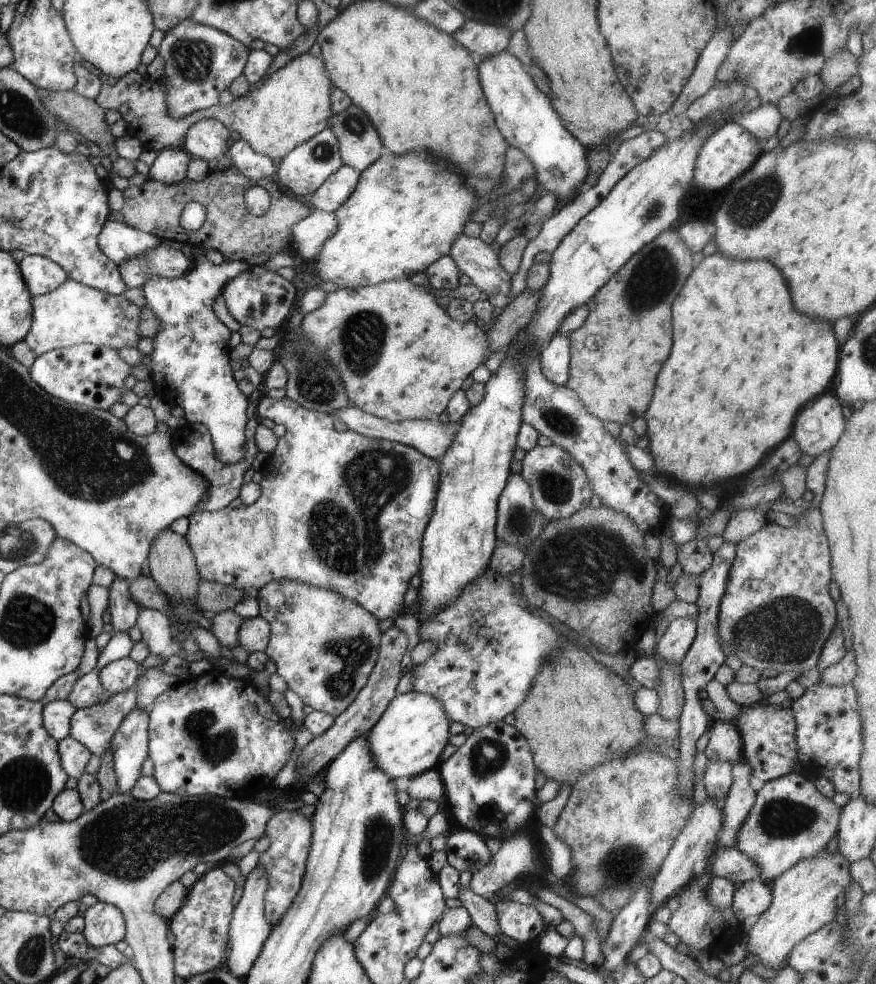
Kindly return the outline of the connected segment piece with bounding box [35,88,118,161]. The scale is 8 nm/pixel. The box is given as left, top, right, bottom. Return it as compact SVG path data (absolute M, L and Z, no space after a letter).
M35 88L35 92L43 108L58 118L61 125L77 128L81 141L93 142L111 161L118 157L113 146L115 137L111 136L109 126L103 120L106 110L99 108L95 100L79 96L73 90L51 92Z

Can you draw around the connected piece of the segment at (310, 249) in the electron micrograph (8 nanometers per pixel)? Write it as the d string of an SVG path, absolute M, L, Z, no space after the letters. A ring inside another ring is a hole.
M312 211L309 216L291 226L293 252L303 261L312 261L323 242L335 232L337 218L333 212Z

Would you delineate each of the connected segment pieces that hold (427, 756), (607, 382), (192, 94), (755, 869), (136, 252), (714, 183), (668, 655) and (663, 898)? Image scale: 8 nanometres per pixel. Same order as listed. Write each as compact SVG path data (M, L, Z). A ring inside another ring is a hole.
M415 690L395 695L367 734L373 764L393 779L398 776L414 777L437 767L450 736L449 724L451 722L447 720L441 702L433 696Z
M676 227L661 231L628 258L587 300L589 307L585 322L568 334L568 378L563 386L576 392L591 416L596 416L603 422L617 422L619 425L631 424L635 418L643 416L653 394L655 374L659 372L663 358L667 358L671 348L669 306L693 268L691 256L692 252L676 233Z
M189 17L167 29L159 44L157 56L164 63L165 106L167 116L179 120L191 112L217 104L217 96L242 73L248 50L227 33L197 24Z
M735 847L717 850L709 860L709 878L719 877L735 882L745 882L761 876L759 866Z
M106 221L97 234L99 250L114 263L135 256L145 256L160 241L155 235L135 230L125 222Z
M728 121L703 140L695 159L694 173L692 174L693 184L707 190L723 188L724 192L731 180L735 180L745 170L751 168L751 164L757 160L761 152L762 143L739 124Z
M689 616L671 619L667 629L656 642L654 660L665 660L667 664L680 664L696 635L696 621Z
M707 796L705 802L697 804L689 816L687 816L687 822L685 826L681 828L681 832L675 836L673 844L669 849L669 854L665 856L657 874L653 878L653 884L651 884L651 896L649 896L649 914L652 915L657 908L664 906L665 902L689 884L689 880L694 878L693 870L691 870L693 864L697 860L703 860L709 856L709 852L713 850L717 840L717 833L721 830L723 814L722 810L719 810L715 806L715 802Z

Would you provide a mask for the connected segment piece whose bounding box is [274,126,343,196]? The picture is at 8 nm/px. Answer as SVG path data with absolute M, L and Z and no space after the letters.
M326 126L323 130L314 134L309 140L298 144L291 152L282 156L279 166L275 171L274 178L277 184L281 184L282 190L291 192L293 196L305 196L311 194L316 188L323 184L323 180L330 174L333 174L343 162L338 148L337 136L333 130Z

